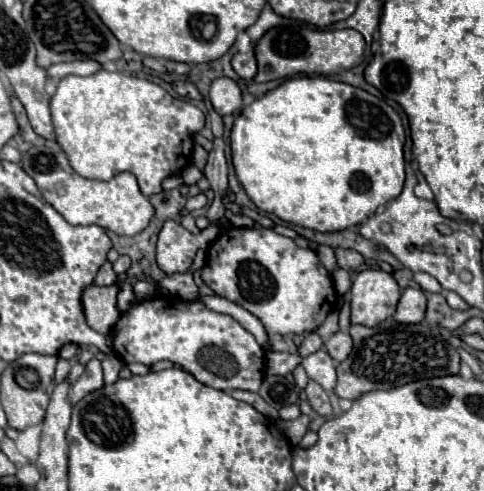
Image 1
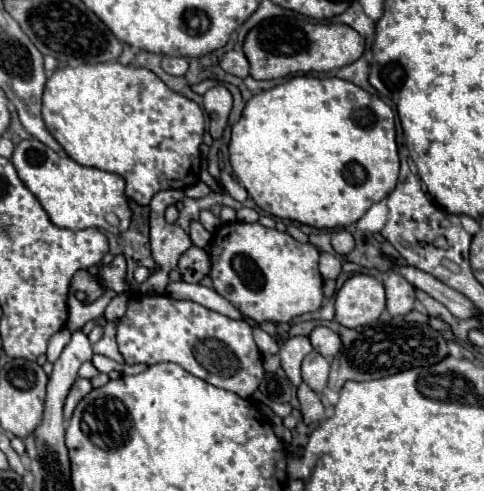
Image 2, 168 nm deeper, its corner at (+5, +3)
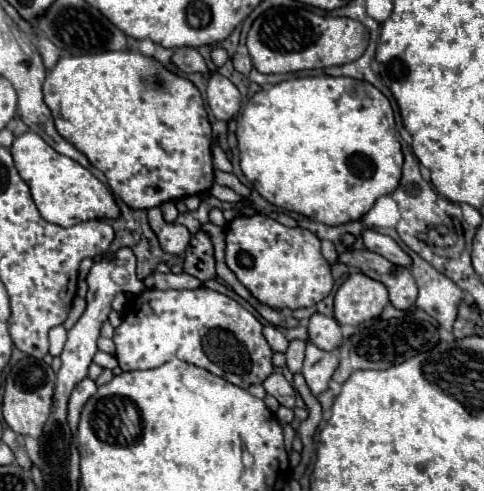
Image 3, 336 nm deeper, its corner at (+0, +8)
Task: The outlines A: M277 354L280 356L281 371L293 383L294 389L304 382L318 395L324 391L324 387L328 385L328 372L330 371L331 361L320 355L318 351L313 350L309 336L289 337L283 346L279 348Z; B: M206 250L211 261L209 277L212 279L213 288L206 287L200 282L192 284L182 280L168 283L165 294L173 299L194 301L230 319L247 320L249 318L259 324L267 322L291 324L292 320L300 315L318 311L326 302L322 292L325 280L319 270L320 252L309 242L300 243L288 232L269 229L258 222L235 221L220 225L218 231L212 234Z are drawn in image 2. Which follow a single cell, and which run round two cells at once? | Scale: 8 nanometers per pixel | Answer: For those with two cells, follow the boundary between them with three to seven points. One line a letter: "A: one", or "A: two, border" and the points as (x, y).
A: two, border (312, 349), (301, 361), (300, 373), (303, 381)
B: two, border (212, 288), (227, 298), (246, 318)

